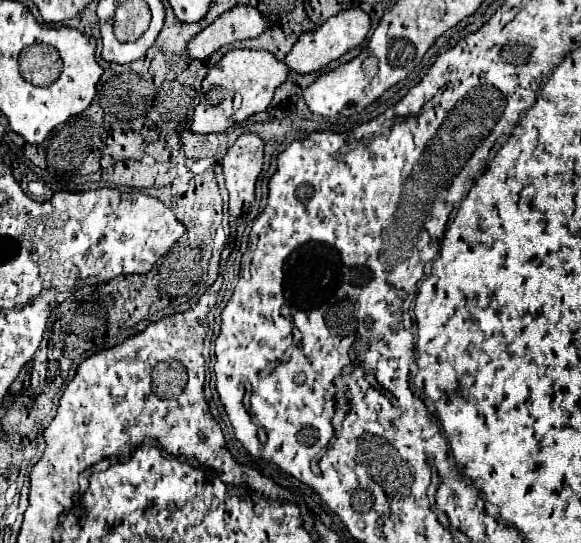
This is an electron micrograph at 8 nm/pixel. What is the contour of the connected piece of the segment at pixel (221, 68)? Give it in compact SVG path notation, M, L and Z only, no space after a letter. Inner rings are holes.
M232 49L204 77L202 99L194 109L190 129L194 133L224 133L230 125L248 119L254 113L266 111L274 91L288 77L288 65L276 59L270 51Z

